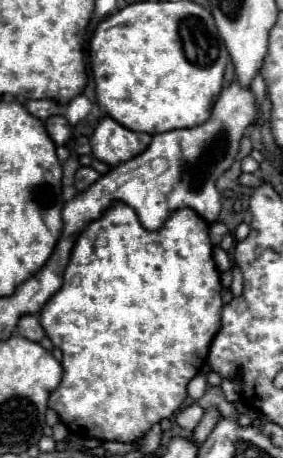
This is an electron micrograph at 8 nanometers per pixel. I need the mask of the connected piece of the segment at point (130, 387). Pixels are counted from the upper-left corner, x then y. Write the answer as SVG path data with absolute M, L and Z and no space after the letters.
M115 202L99 220L91 222L87 226L87 230L79 236L79 240L75 242L71 260L69 260L65 274L63 274L63 286L41 308L41 326L45 328L45 334L51 338L53 346L63 352L61 364L65 370L59 388L55 392L51 392L51 396L49 396L49 408L59 414L61 422L69 428L69 432L73 436L97 438L97 440L101 438L103 442L107 442L107 440L111 440L111 442L135 442L153 424L173 416L175 410L183 404L183 400L187 398L187 384L205 366L209 344L219 330L219 312L223 306L223 302L219 300L221 280L219 280L219 272L217 272L217 266L213 262L211 252L213 252L213 248L211 248L211 242L207 236L207 224L191 208L183 208L183 210L173 212L157 232L147 232L139 224L139 218L133 212L133 208L129 208L123 202Z

